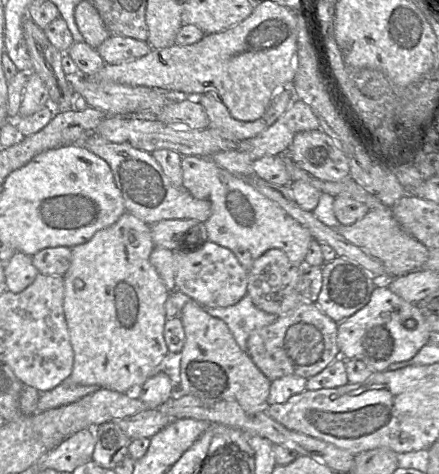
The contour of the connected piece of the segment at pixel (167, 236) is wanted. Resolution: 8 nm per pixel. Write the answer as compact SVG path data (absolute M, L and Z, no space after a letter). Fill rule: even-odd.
M162 220L149 226L155 247L161 247L171 251L181 249L182 242L180 242L179 236L174 235L175 232L183 234L184 231L196 231L200 237L201 243L208 241L204 223L196 220Z

